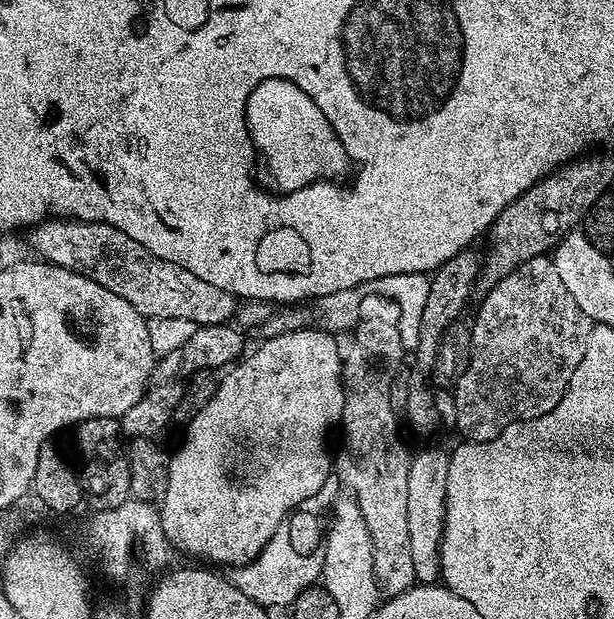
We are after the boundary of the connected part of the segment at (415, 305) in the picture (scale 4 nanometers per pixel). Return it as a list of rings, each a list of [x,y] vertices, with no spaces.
[[[394,273],[393,276],[379,277],[377,280],[369,281],[363,286],[353,289],[345,289],[342,292],[330,293],[318,299],[320,325],[329,332],[341,333],[341,330],[350,331],[359,322],[361,300],[368,294],[381,295],[393,300],[398,306],[398,332],[404,351],[413,352],[420,340],[420,328],[422,311],[425,309],[427,296],[429,296],[428,275],[419,273]]]

